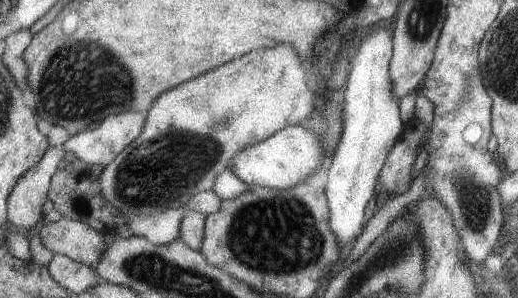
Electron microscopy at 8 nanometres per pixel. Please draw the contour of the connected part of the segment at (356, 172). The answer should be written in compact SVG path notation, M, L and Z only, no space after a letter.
M388 29L371 31L362 40L357 53L354 55L354 63L352 63L347 81L347 90L343 95L343 134L339 146L335 149L331 166L326 171L324 185L329 201L330 227L337 235L341 251L344 249L345 253L352 246L356 237L362 233L364 223L366 225L370 215L366 209L368 201L375 197L374 191L379 183L379 175L406 127L406 124L402 122L402 117L400 117L400 100L395 94L391 78L390 66L393 51L393 33L390 33Z

